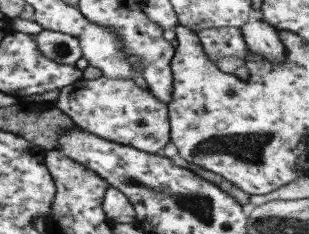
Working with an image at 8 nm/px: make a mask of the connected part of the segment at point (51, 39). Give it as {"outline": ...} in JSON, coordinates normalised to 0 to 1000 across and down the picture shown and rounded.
{"outline":[[[136,128],[110,145],[107,162],[129,226],[162,248],[162,261],[239,282],[243,261],[265,244],[246,154]]]}

